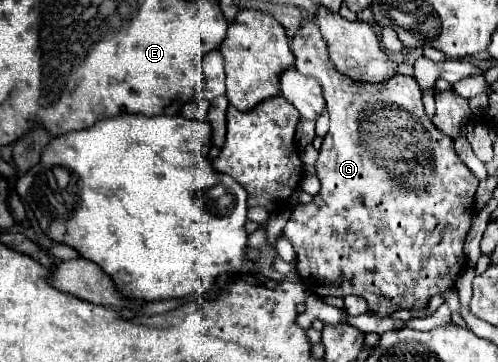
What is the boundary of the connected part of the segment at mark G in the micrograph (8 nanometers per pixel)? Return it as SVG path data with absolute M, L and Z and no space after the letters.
M303 20L301 30L297 32L297 36L291 40L291 50L295 54L295 68L301 74L309 74L315 76L321 86L323 86L323 96L327 102L327 110L331 114L331 128L327 132L327 136L323 138L323 146L319 152L319 158L315 162L315 174L321 182L321 192L313 196L313 200L309 204L295 204L291 208L291 216L283 228L283 236L287 236L287 240L293 244L295 252L297 252L297 262L301 264L303 260L313 260L313 266L303 272L307 284L311 286L319 286L325 288L327 294L331 296L361 296L367 300L369 310L375 312L381 318L393 316L397 310L411 310L411 312L425 312L429 308L429 300L437 294L443 294L445 290L453 288L455 280L459 278L459 272L463 272L463 240L467 236L467 230L471 226L471 218L473 218L473 196L477 190L477 176L463 164L463 160L457 156L455 148L453 148L453 140L449 140L449 136L445 136L443 132L437 132L437 128L433 126L431 118L425 112L425 106L421 102L421 88L419 84L411 78L411 76L393 76L385 82L379 84L369 84L369 82L355 82L349 76L339 74L333 64L329 64L329 56L327 56L327 44L319 34L319 28L311 22L311 20Z

